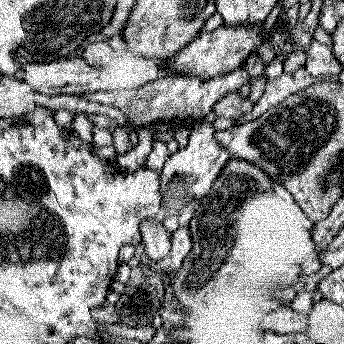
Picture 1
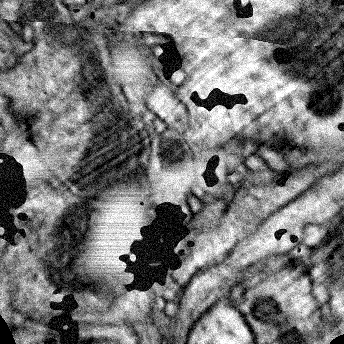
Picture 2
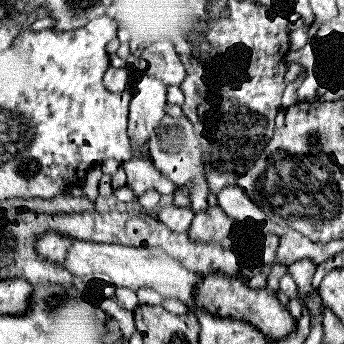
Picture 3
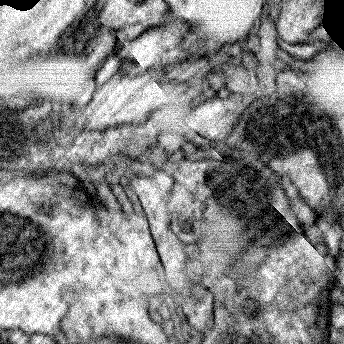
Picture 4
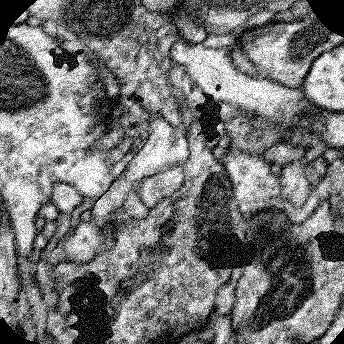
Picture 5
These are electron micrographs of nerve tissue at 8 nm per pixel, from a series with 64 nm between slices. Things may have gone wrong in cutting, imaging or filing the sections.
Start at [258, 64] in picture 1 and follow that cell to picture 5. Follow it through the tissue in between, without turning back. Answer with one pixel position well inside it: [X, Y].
[296, 188]

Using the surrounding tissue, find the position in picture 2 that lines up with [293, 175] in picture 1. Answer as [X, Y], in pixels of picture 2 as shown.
[71, 211]

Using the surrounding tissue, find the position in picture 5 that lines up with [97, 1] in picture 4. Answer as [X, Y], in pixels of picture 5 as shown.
[259, 27]

